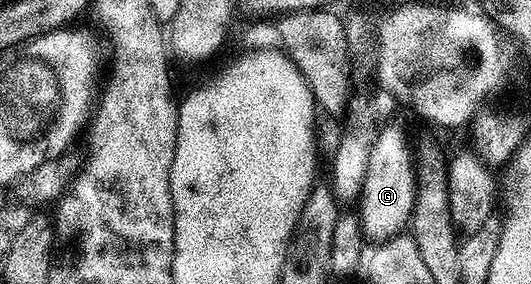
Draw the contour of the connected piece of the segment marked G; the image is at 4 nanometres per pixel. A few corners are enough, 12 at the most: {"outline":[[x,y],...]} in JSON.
{"outline":[[403,133],[371,142],[358,202],[369,242],[399,237],[415,206],[416,172]]}

